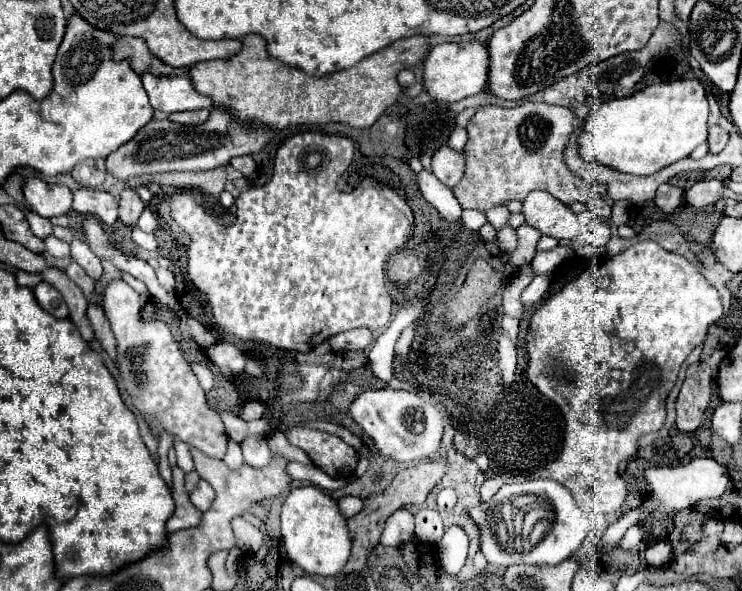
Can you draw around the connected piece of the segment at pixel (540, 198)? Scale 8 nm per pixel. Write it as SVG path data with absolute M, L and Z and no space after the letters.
M531 192L523 202L523 216L525 224L557 240L573 240L577 238L581 228L579 218L571 212L571 208L561 204L547 192Z

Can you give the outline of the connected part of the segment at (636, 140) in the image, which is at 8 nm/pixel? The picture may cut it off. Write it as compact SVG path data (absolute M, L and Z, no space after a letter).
M675 80L651 84L633 96L611 100L603 104L599 110L591 112L579 138L579 152L585 160L611 166L619 172L653 174L681 158L687 158L699 144L707 142L707 118L709 118L707 94L699 80Z

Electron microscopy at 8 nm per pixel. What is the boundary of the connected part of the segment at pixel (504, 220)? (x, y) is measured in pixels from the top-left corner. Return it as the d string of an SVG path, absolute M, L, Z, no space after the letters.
M496 206L486 211L487 221L496 229L508 226L510 212L505 206Z

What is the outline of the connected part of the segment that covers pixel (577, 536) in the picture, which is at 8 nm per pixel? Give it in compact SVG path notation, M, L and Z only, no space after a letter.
M553 480L553 484L537 484L537 488L541 488L541 492L545 492L545 496L549 496L549 504L553 504L553 512L557 512L557 520L553 520L553 528L549 528L549 532L545 532L545 540L541 540L541 544L537 544L537 548L533 548L533 552L521 552L521 556L509 556L511 566L513 564L557 566L563 560L571 558L571 554L579 548L579 544L587 536L587 518L581 512L581 508L575 504L573 496L569 494L569 490L565 486L561 486L559 482Z

